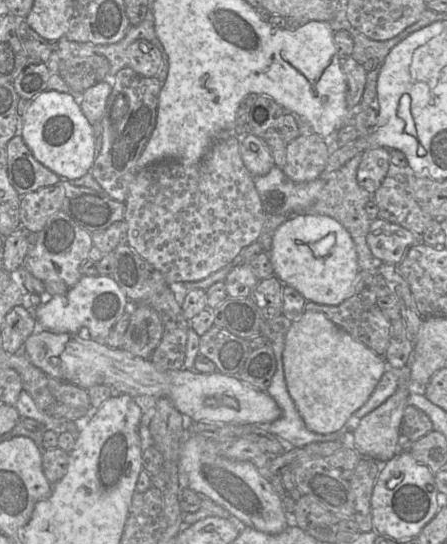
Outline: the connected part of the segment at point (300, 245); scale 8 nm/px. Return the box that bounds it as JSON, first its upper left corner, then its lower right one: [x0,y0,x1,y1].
[268,213,359,305]

